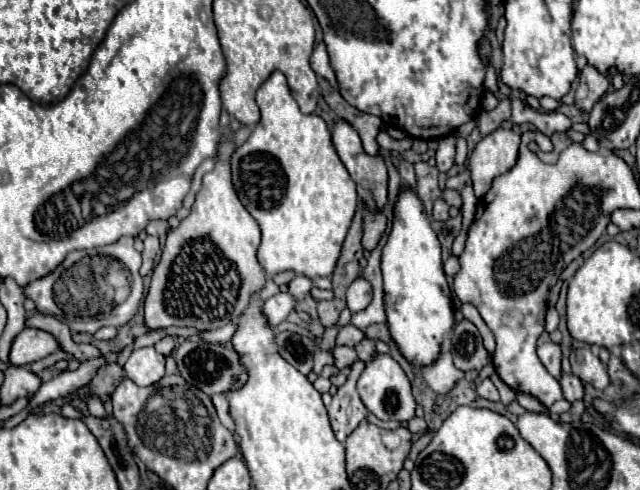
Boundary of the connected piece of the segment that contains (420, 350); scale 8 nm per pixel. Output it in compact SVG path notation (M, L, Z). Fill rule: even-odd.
M410 187L400 189L394 205L392 231L382 249L382 277L388 327L392 339L400 347L400 353L416 365L434 363L440 353L444 333L454 325L454 311L442 269L440 241L430 227L422 199Z

